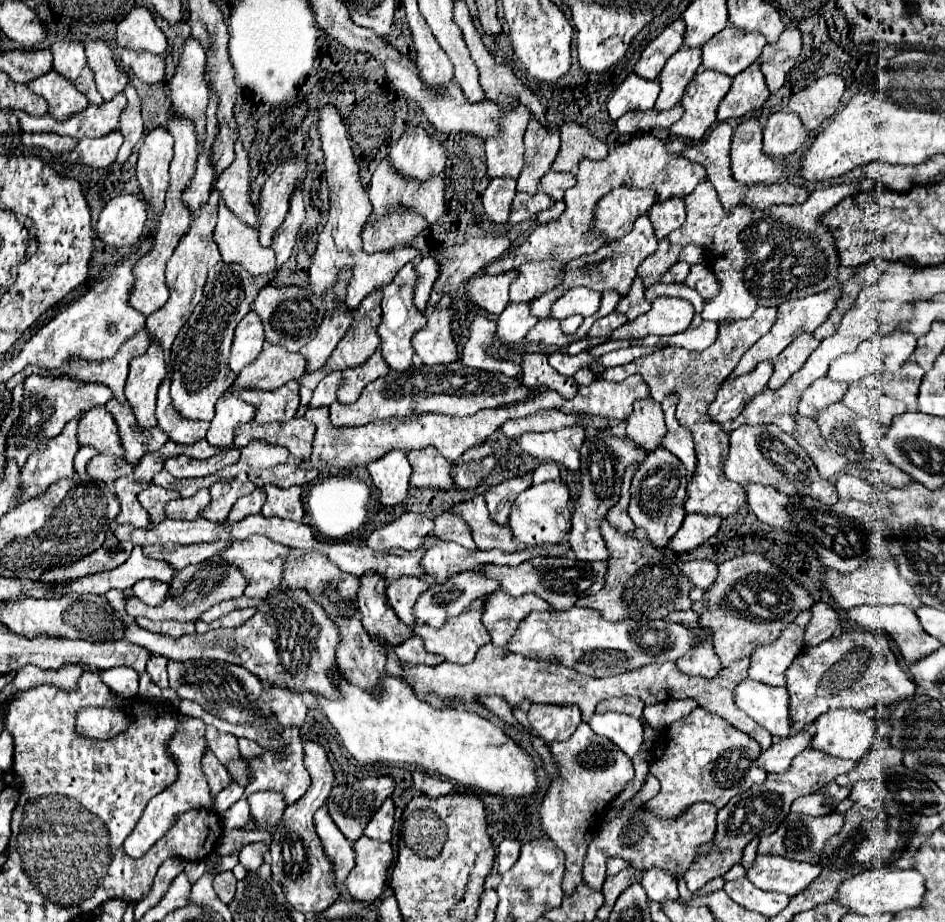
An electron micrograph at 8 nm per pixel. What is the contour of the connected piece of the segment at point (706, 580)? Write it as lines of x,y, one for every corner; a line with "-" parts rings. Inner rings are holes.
708,560
684,562
684,564
680,564
680,568
686,576
690,576
690,580
696,584
696,588
702,588
702,590
708,590
708,586
716,580
716,574
718,574
716,564
708,562

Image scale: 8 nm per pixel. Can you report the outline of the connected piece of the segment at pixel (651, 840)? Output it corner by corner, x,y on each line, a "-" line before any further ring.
634,800
624,802
616,816
602,824
600,830
594,834
584,860
584,882
596,892
602,890
608,856
620,856
628,860
632,868
648,870
652,866
660,866
672,876
682,876
692,866
692,862
696,862
700,848
712,842
716,834
716,814
716,806
696,802
684,814
680,814
680,818
662,820
656,818
656,814
652,814
652,810
648,810
644,804
634,806

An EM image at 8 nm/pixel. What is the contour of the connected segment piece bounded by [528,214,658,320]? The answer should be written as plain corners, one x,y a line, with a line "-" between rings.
642,214
640,218
636,218
634,230
628,236
624,236
624,238
612,242
612,244
604,244
600,250
568,262
564,266
564,274
560,274
562,284
558,284
554,290
548,290
542,296
538,296
538,298
534,298
534,300
528,302
532,314
536,318
540,318
540,320
552,320
552,316
548,314
552,302
556,302
556,298
560,298
560,294
564,294
564,290
570,290
570,288
576,288
576,286
586,286
586,288
596,290
596,292
616,290
620,296
628,294
630,284
636,278
636,270
638,270
640,262
646,256
650,256
656,250
656,246
658,246
658,240
656,240
656,236
654,235
652,222
650,222
648,214

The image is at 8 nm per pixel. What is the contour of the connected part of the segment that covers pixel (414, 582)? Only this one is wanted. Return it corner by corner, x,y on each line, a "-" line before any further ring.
402,576
398,580
394,580
392,584
386,586
386,600
392,606
392,610
396,612
396,616
406,622
408,626
414,624
412,620
412,606
418,598
420,592
424,592
428,588
428,584
418,578
418,576

